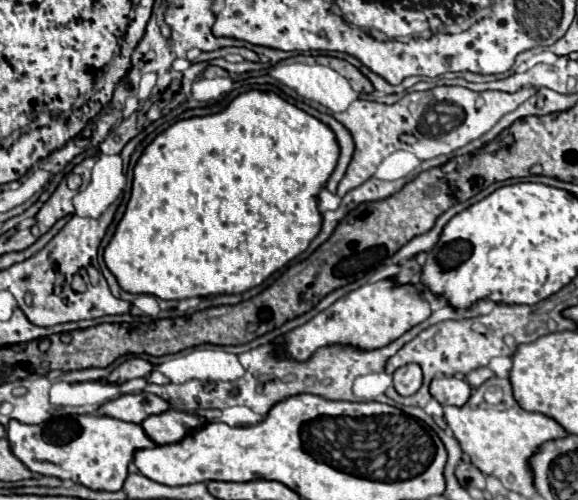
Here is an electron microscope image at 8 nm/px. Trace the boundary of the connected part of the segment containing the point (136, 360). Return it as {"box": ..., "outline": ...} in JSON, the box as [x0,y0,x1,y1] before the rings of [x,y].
{"box":[108,357,154,385],"outline":[[[132,357],[124,363],[120,363],[110,375],[108,375],[108,383],[114,383],[114,385],[120,385],[120,383],[126,383],[130,379],[136,379],[136,377],[146,377],[154,367],[140,359],[140,357]]]}

